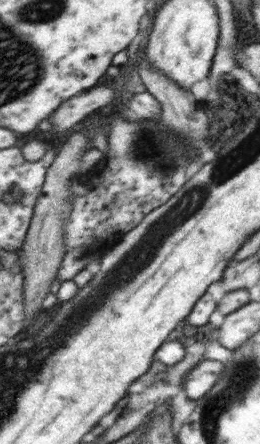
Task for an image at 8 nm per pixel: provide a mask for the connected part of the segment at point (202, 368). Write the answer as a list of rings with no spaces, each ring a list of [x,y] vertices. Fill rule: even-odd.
[[[205,359],[200,362],[185,378],[184,391],[189,399],[198,400],[209,392],[215,385],[219,385],[225,364],[217,360]]]

